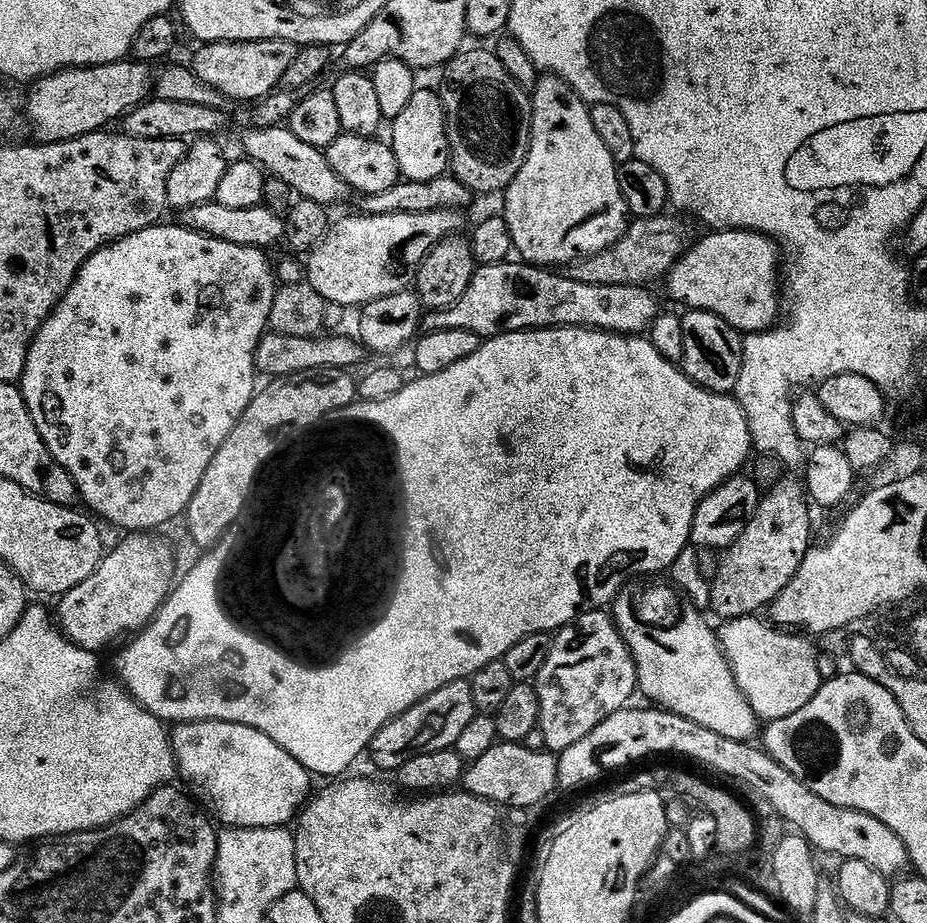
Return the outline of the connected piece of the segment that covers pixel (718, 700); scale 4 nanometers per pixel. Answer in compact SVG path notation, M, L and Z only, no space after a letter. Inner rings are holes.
M715 631L678 632L665 640L648 636L632 648L632 656L636 659L639 691L652 699L649 701L715 732L731 734L740 741L753 739L757 709L740 688Z

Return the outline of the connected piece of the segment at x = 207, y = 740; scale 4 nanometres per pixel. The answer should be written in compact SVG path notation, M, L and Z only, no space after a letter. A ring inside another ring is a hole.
M225 723L214 726L216 727L199 728L196 724L180 724L177 728L173 727L171 729L172 751L176 758L176 768L179 769L179 771L184 771L185 778L188 779L190 783L197 784L197 786L212 799L213 806L220 811L221 821L229 822L231 825L287 825L289 823L287 820L290 819L292 815L293 819L293 817L301 811L305 801L309 799L310 791L308 792L308 787L310 787L312 781L314 781L309 771L304 768L299 761L294 759L286 749L280 748L278 742L272 740L264 732L260 732L257 728L244 723Z

